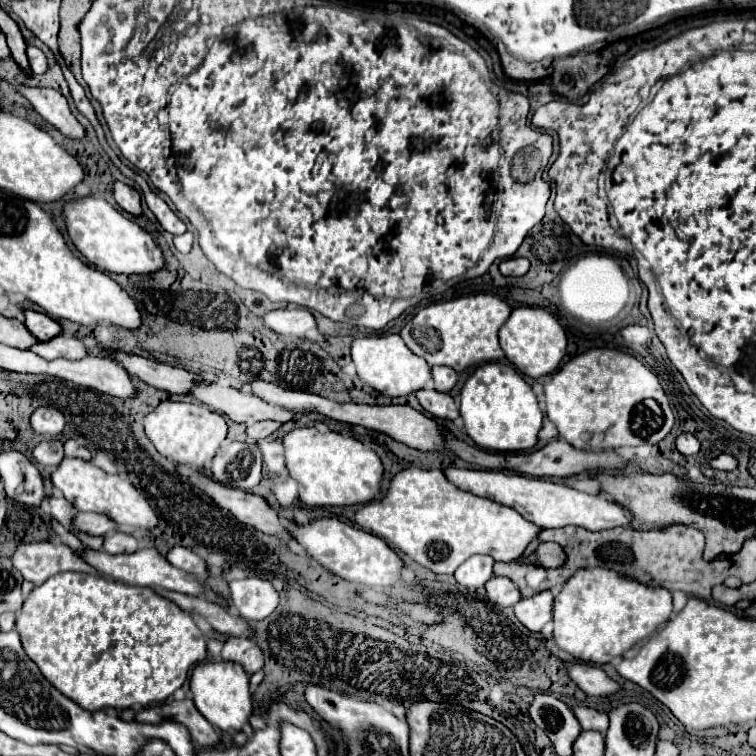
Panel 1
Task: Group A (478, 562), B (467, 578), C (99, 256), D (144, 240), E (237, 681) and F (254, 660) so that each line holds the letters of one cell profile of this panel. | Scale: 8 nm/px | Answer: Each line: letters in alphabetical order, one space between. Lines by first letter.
A B
C D
E
F

